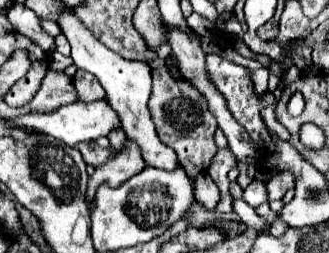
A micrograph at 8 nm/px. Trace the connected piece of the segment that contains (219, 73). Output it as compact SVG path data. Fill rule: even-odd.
M206 55L206 63L208 63L206 69L208 69L214 85L220 87L220 93L226 97L228 109L232 111L232 115L236 115L236 119L242 123L242 127L246 127L246 131L250 133L250 137L252 137L258 145L268 148L272 137L270 137L270 133L268 133L268 127L266 127L266 123L264 123L260 111L262 111L264 107L272 107L272 105L274 105L274 101L276 101L274 93L272 93L272 91L266 91L266 93L258 95L258 93L254 91L252 71L250 71L248 67L236 65L236 63L232 63L232 61L228 61L228 59L222 59L222 57L218 57L218 55Z

